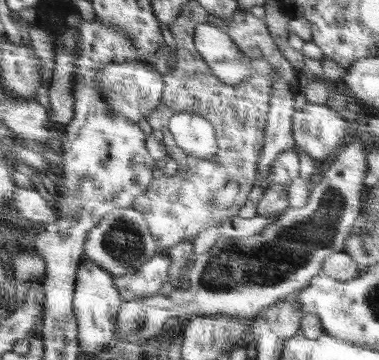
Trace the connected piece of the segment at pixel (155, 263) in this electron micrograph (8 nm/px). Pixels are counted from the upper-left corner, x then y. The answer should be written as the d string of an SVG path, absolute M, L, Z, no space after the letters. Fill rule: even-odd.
M168 250L157 252L133 274L114 276L114 285L125 300L141 299L159 292L168 281L170 256Z

